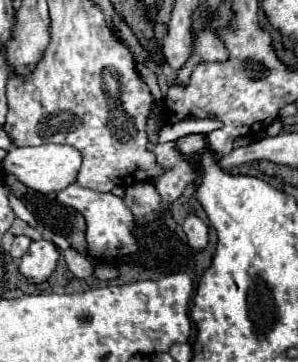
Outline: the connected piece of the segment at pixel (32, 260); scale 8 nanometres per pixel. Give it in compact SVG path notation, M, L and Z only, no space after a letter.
M39 239L39 241L33 241L29 251L21 257L19 271L31 283L41 283L41 281L47 281L49 275L55 271L57 261L59 261L57 247L47 239Z

